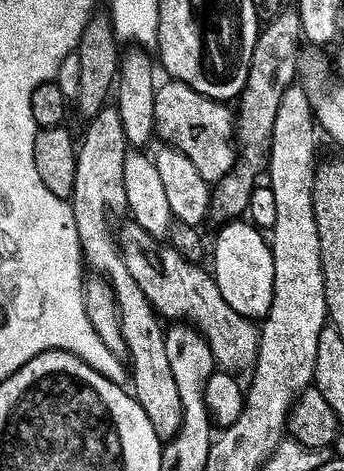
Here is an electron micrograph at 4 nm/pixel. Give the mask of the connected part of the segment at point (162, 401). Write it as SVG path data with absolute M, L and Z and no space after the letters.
M107 104L95 117L88 119L86 126L89 127L85 130L85 136L79 140L77 146L75 184L71 195L75 228L79 232L80 253L84 261L87 264L89 261L90 266L95 269L92 271L104 278L113 289L117 313L121 315L121 335L125 341L127 364L133 368L131 393L143 412L147 412L147 420L151 420L151 428L155 428L157 437L168 440L176 436L181 423L181 401L179 388L175 388L171 363L167 361L163 322L157 311L149 305L147 296L143 296L143 288L135 284L134 277L127 270L115 230L113 234L112 214L124 211L127 200L123 168L129 145L123 132L123 120L119 120L116 105Z

